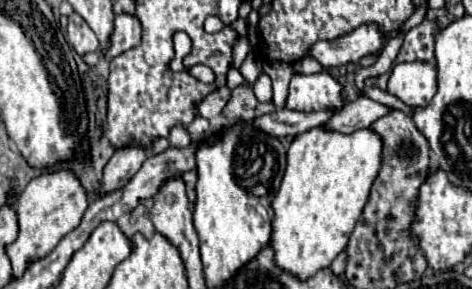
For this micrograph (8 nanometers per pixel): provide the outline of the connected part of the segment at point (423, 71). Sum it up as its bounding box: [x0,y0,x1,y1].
[388,61,436,105]

